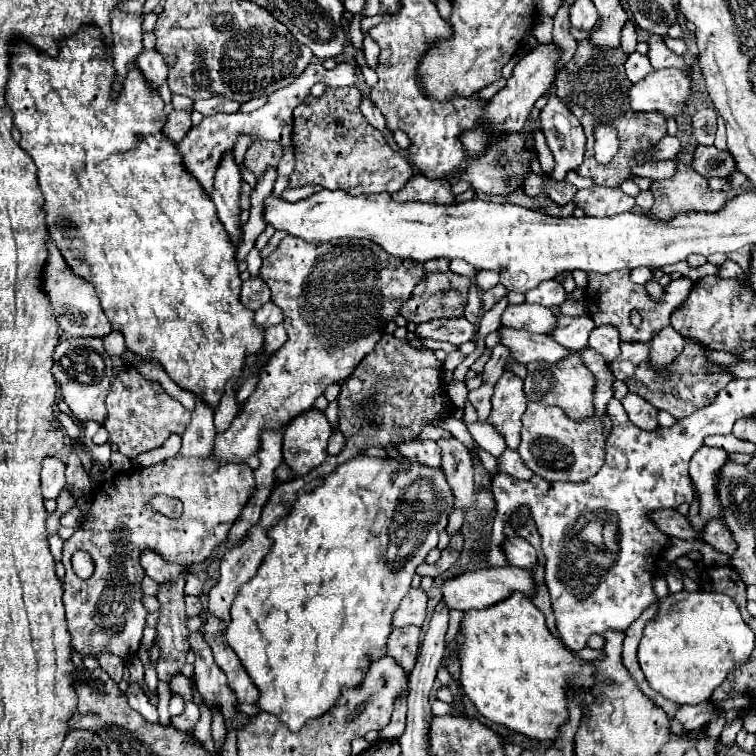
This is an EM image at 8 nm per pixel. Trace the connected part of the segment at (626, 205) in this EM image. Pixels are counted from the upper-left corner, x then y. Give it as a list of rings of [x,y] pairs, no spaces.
[[[591,186],[587,190],[579,190],[573,202],[577,202],[577,206],[585,210],[585,216],[593,218],[623,214],[635,206],[635,198],[623,194],[621,188],[605,188],[605,186]]]

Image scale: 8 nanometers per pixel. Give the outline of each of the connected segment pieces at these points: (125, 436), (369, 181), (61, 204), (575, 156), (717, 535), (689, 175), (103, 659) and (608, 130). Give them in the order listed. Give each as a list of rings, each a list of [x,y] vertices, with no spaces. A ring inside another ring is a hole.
[[[125,366],[125,370],[111,382],[105,418],[109,440],[131,460],[143,452],[159,448],[171,434],[183,434],[189,416],[191,412],[181,402],[173,400],[157,382],[145,380],[133,366]]]
[[[355,86],[327,88],[323,96],[307,96],[295,108],[293,150],[295,172],[291,186],[319,184],[329,190],[345,190],[355,196],[371,192],[397,192],[413,176],[405,156],[393,152],[383,134],[375,130],[359,110],[361,92]]]
[[[93,24],[83,26],[83,28],[79,28],[79,32],[75,32],[73,36],[69,36],[69,38],[61,40],[61,42],[59,42],[59,54],[57,54],[57,56],[43,54],[39,48],[35,48],[35,46],[31,46],[31,44],[25,44],[25,42],[17,40],[17,42],[11,46],[11,66],[9,66],[9,70],[11,70],[11,76],[9,76],[9,82],[7,82],[5,100],[7,100],[7,104],[9,104],[11,112],[13,112],[13,124],[15,124],[15,128],[21,132],[21,142],[19,142],[19,146],[21,146],[23,150],[27,150],[27,152],[29,152],[29,156],[33,158],[33,162],[35,162],[35,166],[37,166],[39,190],[41,190],[41,194],[43,194],[43,198],[45,198],[43,212],[45,212],[45,224],[47,224],[47,230],[49,230],[49,238],[51,238],[51,240],[53,240],[53,244],[59,248],[59,252],[63,254],[63,258],[65,258],[65,262],[69,264],[69,268],[71,268],[75,274],[81,274],[83,278],[87,278],[87,280],[95,286],[97,296],[99,296],[99,300],[101,300],[101,306],[103,306],[103,310],[105,310],[105,314],[107,314],[107,318],[109,318],[109,322],[111,322],[113,330],[119,330],[119,332],[123,334],[125,344],[127,344],[127,350],[135,352],[137,356],[141,356],[141,358],[145,358],[145,360],[157,360],[157,362],[165,368],[165,372],[173,378],[173,382],[175,382],[177,386],[181,386],[183,390],[193,392],[195,396],[203,396],[203,400],[207,400],[207,404],[211,404],[211,406],[215,408],[215,404],[219,404],[219,396],[223,396],[223,388],[225,388],[225,384],[227,384],[227,380],[229,380],[231,376],[239,376],[239,384],[241,384],[241,382],[249,376],[251,366],[257,362],[257,352],[259,352],[259,350],[261,350],[261,346],[263,346],[263,336],[259,336],[259,332],[255,332],[255,326],[253,326],[253,320],[251,320],[253,312],[251,312],[251,310],[247,310],[247,308],[243,308],[243,304],[239,304],[239,284],[241,284],[241,278],[239,278],[237,260],[235,260],[235,246],[233,246],[231,238],[227,236],[227,232],[225,232],[225,228],[223,228],[221,220],[217,220],[217,208],[215,208],[215,204],[211,202],[211,198],[205,194],[203,186],[201,186],[195,178],[191,178],[191,174],[187,174],[187,168],[185,168],[183,158],[181,158],[181,154],[179,154],[179,150],[177,150],[177,144],[175,144],[173,140],[169,140],[167,136],[163,136],[163,126],[165,126],[165,122],[167,122],[167,116],[165,116],[165,112],[163,112],[163,106],[165,106],[165,104],[163,104],[163,100],[161,100],[159,90],[151,88],[151,84],[145,80],[145,76],[141,74],[141,70],[137,68],[137,64],[135,64],[135,62],[131,62],[131,64],[129,64],[129,72],[127,72],[125,80],[121,82],[121,84],[123,84],[123,90],[121,90],[121,92],[119,92],[119,96],[113,100],[113,96],[111,96],[111,88],[113,88],[113,82],[115,82],[113,54],[111,54],[111,50],[109,50],[107,46],[103,48],[103,36],[101,36],[99,28],[95,28]],[[247,352],[251,352],[251,364],[247,364],[247,362],[245,362],[245,360],[247,360],[247,358],[245,358],[245,356],[247,356]]]
[[[551,90],[545,92],[547,106],[541,110],[541,128],[547,144],[555,156],[555,170],[551,178],[565,178],[569,170],[577,170],[583,164],[585,134],[579,120]]]
[[[717,518],[707,522],[707,526],[703,530],[703,542],[707,542],[715,550],[729,554],[729,556],[735,552],[735,540],[731,540],[731,532],[727,532],[727,526],[723,522],[719,522]]]
[[[681,158],[673,160],[677,162],[675,176],[667,180],[655,180],[651,184],[651,192],[655,196],[651,212],[657,218],[667,220],[679,212],[693,210],[717,212],[727,202],[727,194],[723,190],[711,190],[707,178],[699,176],[691,166],[683,164]]]
[[[101,652],[101,654],[97,654],[97,662],[99,662],[99,666],[115,680],[115,682],[121,682],[121,678],[123,678],[123,670],[125,670],[125,664],[123,664],[123,660],[119,658],[119,656],[115,656],[115,654],[105,654],[105,652]]]
[[[597,124],[595,126],[595,158],[601,164],[607,164],[618,152],[619,138],[615,128]]]

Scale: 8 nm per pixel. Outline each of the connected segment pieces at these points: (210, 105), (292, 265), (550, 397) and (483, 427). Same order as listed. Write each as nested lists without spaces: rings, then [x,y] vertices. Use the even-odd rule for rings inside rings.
[[[211,96],[207,100],[199,100],[193,104],[193,110],[201,112],[203,116],[213,116],[213,114],[219,114],[219,112],[239,112],[241,104],[235,102],[235,100],[227,100],[225,96]]]
[[[285,236],[273,254],[263,258],[263,266],[259,276],[267,280],[273,302],[283,310],[283,326],[287,330],[289,340],[283,348],[279,348],[271,360],[261,370],[261,378],[257,390],[251,398],[241,406],[239,416],[233,420],[227,432],[217,434],[215,438],[215,456],[217,462],[243,462],[247,456],[259,450],[259,436],[263,428],[281,428],[297,414],[309,410],[317,396],[329,384],[339,384],[351,376],[357,368],[359,360],[383,336],[385,322],[391,322],[399,314],[399,304],[411,296],[413,286],[423,276],[425,268],[409,259],[393,257],[383,248],[375,248],[369,240],[333,240],[327,244],[307,244],[305,240],[295,240],[295,236]]]
[[[571,352],[567,358],[547,364],[547,362],[531,362],[527,364],[525,396],[529,402],[543,402],[549,406],[559,406],[573,420],[587,420],[593,412],[593,376],[589,368],[583,364],[579,352]]]
[[[473,422],[473,424],[467,424],[473,440],[485,448],[489,454],[493,454],[495,458],[499,458],[505,450],[505,444],[503,444],[503,436],[499,436],[499,432],[495,432],[495,428],[491,428],[491,424],[487,422]]]

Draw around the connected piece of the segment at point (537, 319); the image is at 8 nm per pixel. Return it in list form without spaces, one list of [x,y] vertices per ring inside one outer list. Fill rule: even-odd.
[[[509,304],[501,316],[501,326],[511,328],[523,328],[537,334],[547,334],[551,328],[555,328],[555,316],[549,308],[539,304]]]

